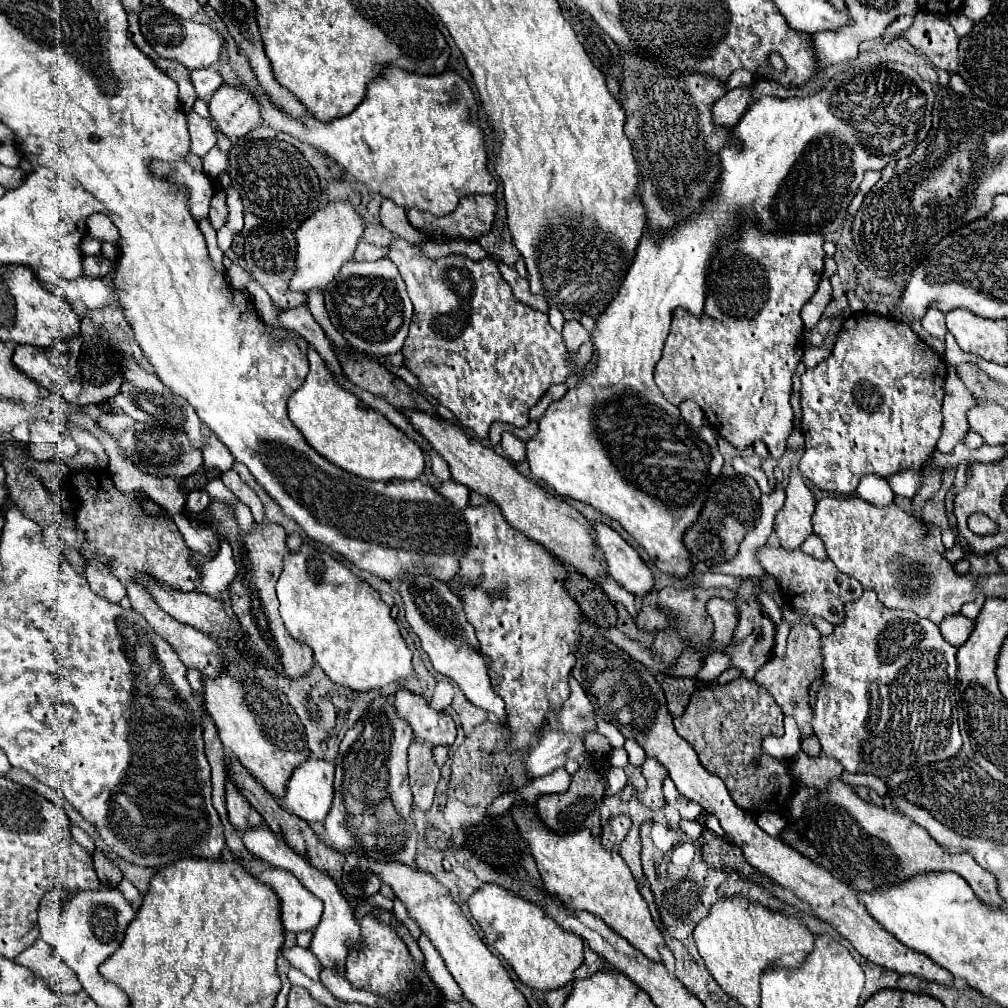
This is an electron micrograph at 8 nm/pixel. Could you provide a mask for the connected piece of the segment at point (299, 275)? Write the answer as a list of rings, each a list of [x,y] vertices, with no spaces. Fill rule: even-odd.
[[[334,202],[318,208],[298,230],[296,230],[296,270],[290,278],[290,290],[310,294],[312,290],[324,290],[332,278],[340,272],[340,266],[348,262],[356,250],[356,244],[364,232],[364,222],[350,202]]]

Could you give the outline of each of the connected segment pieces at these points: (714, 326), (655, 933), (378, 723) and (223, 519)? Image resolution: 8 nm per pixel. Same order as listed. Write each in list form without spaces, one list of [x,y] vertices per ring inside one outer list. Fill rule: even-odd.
[[[748,220],[744,224],[744,230],[742,230],[742,236],[740,240],[736,242],[730,242],[726,246],[720,248],[720,252],[716,254],[714,262],[712,262],[712,268],[708,270],[708,294],[706,294],[706,304],[704,304],[704,314],[702,318],[696,318],[692,316],[690,312],[678,308],[674,314],[672,314],[672,328],[670,328],[670,334],[666,338],[666,344],[664,344],[664,352],[662,352],[662,358],[660,362],[656,364],[656,370],[654,370],[654,380],[656,380],[656,386],[660,388],[660,392],[664,394],[664,398],[672,404],[680,404],[684,400],[694,400],[702,412],[706,414],[708,418],[708,424],[710,428],[714,428],[722,438],[726,438],[736,450],[746,450],[748,446],[752,446],[756,440],[762,440],[772,458],[782,458],[784,452],[786,452],[786,438],[788,434],[792,432],[792,420],[794,420],[794,414],[792,414],[792,406],[790,406],[790,394],[792,394],[792,376],[796,372],[796,366],[800,364],[802,360],[802,352],[804,352],[804,324],[802,324],[802,318],[800,318],[800,310],[804,306],[804,302],[808,302],[816,288],[818,288],[818,282],[822,280],[822,266],[824,266],[824,250],[822,250],[822,236],[820,234],[760,234],[756,230],[756,226],[752,226],[752,222]]]
[[[516,802],[510,808],[510,816],[518,824],[524,840],[530,842],[532,856],[540,870],[546,892],[558,898],[562,906],[566,904],[568,910],[588,910],[590,914],[596,914],[600,920],[606,922],[608,928],[624,936],[624,940],[628,940],[648,960],[662,962],[658,948],[666,942],[660,930],[654,926],[646,900],[638,894],[636,880],[632,878],[626,862],[620,858],[618,852],[604,850],[600,838],[592,838],[588,830],[574,832],[568,838],[546,830],[544,826],[540,826],[536,808],[530,802]]]
[[[374,698],[362,720],[346,732],[336,758],[334,802],[324,820],[324,842],[340,854],[356,854],[376,862],[400,862],[416,868],[418,832],[412,820],[406,752],[412,728],[394,714],[388,698]]]
[[[210,502],[206,512],[212,518],[212,526],[218,530],[220,536],[224,536],[230,542],[234,550],[234,562],[238,572],[230,584],[230,602],[254,650],[258,654],[264,654],[268,662],[280,662],[280,670],[274,670],[276,676],[290,680],[306,678],[314,666],[312,650],[308,646],[298,646],[298,642],[292,640],[290,634],[286,632],[282,618],[278,614],[278,598],[274,590],[284,570],[284,558],[290,554],[290,548],[286,546],[284,528],[278,524],[256,524],[252,532],[242,532],[236,524],[232,510],[220,502]]]

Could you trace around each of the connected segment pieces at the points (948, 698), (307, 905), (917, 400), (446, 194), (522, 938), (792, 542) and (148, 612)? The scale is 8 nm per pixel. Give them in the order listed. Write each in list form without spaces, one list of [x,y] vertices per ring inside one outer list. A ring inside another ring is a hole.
[[[864,590],[858,600],[848,602],[844,612],[844,622],[820,640],[824,658],[822,696],[826,698],[816,698],[812,730],[822,744],[822,752],[838,760],[852,774],[862,772],[878,778],[892,774],[892,762],[894,772],[900,772],[956,756],[962,748],[954,698],[956,648],[944,642],[934,622],[906,610],[888,610],[872,590]]]
[[[266,868],[254,876],[258,882],[272,888],[280,900],[280,920],[284,932],[308,932],[314,930],[322,916],[322,902],[314,898],[296,876],[286,870]]]
[[[856,312],[850,314],[844,320],[844,326],[838,334],[836,346],[832,350],[832,354],[818,362],[816,368],[806,370],[802,374],[802,434],[806,438],[806,446],[804,446],[804,454],[800,460],[800,472],[804,478],[808,478],[814,486],[818,486],[820,490],[826,492],[838,492],[838,494],[852,494],[860,482],[860,478],[868,476],[868,474],[876,474],[882,478],[888,478],[896,472],[904,472],[904,470],[920,470],[922,464],[930,458],[930,454],[936,450],[936,442],[940,438],[940,430],[942,430],[942,396],[944,396],[944,376],[946,376],[946,364],[944,360],[924,342],[920,340],[906,324],[890,318],[890,316],[880,316],[880,314],[870,314],[870,312]]]
[[[388,68],[384,78],[374,80],[368,86],[366,98],[360,106],[342,118],[322,124],[316,118],[308,118],[306,124],[290,118],[284,110],[274,108],[268,100],[260,104],[264,124],[286,132],[300,142],[308,142],[318,150],[324,150],[332,160],[336,160],[348,174],[358,182],[366,184],[372,192],[382,194],[394,204],[410,210],[430,212],[434,216],[448,216],[460,204],[460,198],[470,194],[492,194],[496,190],[496,180],[486,168],[486,148],[482,140],[482,130],[474,118],[476,98],[462,76],[452,70],[436,76],[420,76],[400,68]]]
[[[484,884],[472,894],[468,906],[472,918],[484,932],[488,946],[494,948],[512,966],[522,984],[548,992],[564,988],[574,980],[574,970],[584,960],[584,942],[580,936],[560,930],[560,926],[548,918],[542,906],[522,900],[498,884]]]
[[[790,470],[790,480],[786,486],[786,504],[776,514],[774,532],[784,548],[800,548],[808,534],[812,534],[810,516],[814,514],[816,498],[806,486],[798,470]]]
[[[130,582],[130,584],[126,584],[126,590],[128,590],[128,598],[130,598],[132,608],[134,608],[138,614],[142,614],[142,616],[146,618],[146,622],[154,628],[154,632],[156,632],[158,636],[162,636],[162,638],[174,648],[174,652],[180,656],[180,660],[182,660],[188,668],[198,668],[198,670],[200,670],[204,676],[208,676],[208,678],[216,678],[216,676],[218,676],[218,672],[222,670],[222,656],[220,656],[220,650],[218,650],[216,642],[214,642],[210,636],[202,634],[200,630],[196,630],[196,628],[192,628],[192,626],[180,624],[178,620],[174,620],[172,616],[168,616],[164,610],[160,610],[160,608],[154,604],[152,598],[148,598],[150,594],[148,594],[140,584]]]

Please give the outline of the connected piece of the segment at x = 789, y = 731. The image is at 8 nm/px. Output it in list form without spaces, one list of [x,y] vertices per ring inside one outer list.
[[[784,718],[784,738],[776,738],[776,736],[770,736],[770,738],[764,738],[762,742],[762,750],[774,758],[794,758],[798,752],[800,752],[800,728],[796,726],[796,720],[794,718]]]

